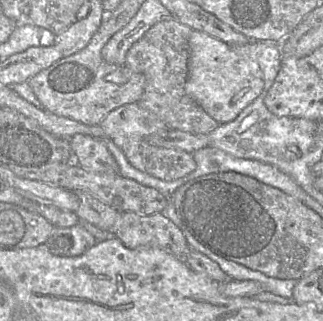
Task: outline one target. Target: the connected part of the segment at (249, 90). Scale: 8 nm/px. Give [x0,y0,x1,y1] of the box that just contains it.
[185,30,264,124]

